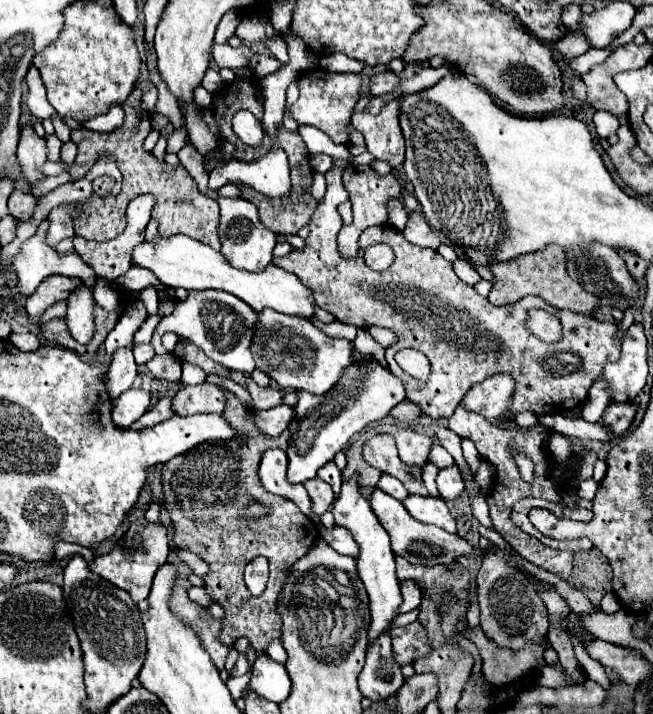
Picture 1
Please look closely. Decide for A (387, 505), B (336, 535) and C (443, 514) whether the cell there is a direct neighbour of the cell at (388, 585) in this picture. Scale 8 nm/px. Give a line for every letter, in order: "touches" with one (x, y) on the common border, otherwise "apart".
A: touches (382, 526)
B: touches (352, 537)
C: apart

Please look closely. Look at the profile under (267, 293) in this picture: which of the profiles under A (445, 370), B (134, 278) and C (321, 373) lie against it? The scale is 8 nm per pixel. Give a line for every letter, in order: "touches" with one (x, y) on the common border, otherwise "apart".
A: touches (298, 278)
B: touches (152, 272)
C: touches (282, 313)

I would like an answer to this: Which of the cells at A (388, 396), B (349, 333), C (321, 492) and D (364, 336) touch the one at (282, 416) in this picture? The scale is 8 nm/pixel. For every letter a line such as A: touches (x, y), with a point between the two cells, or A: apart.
A: touches (292, 418)
B: apart
C: apart
D: apart

